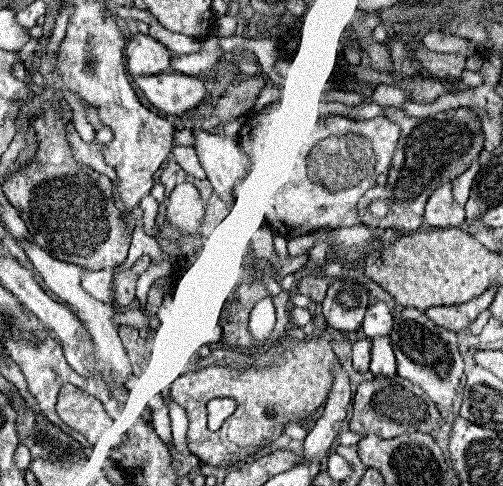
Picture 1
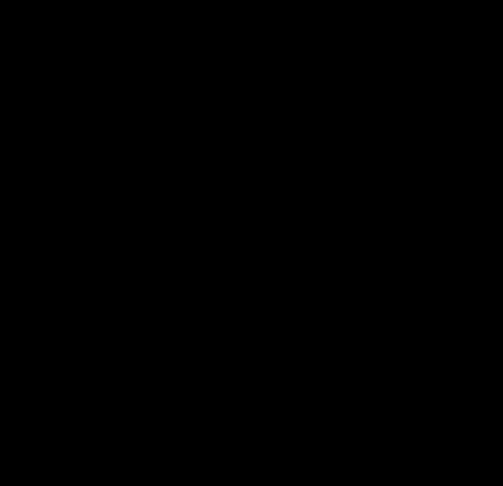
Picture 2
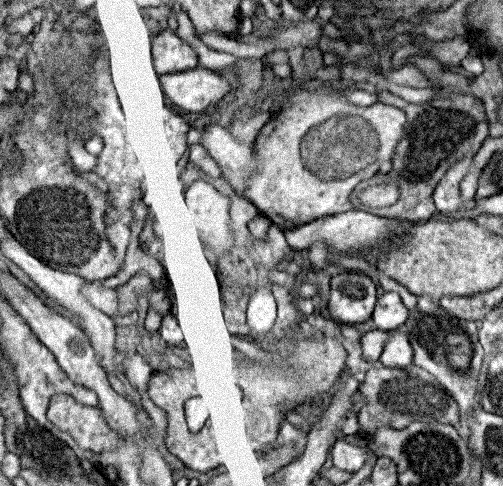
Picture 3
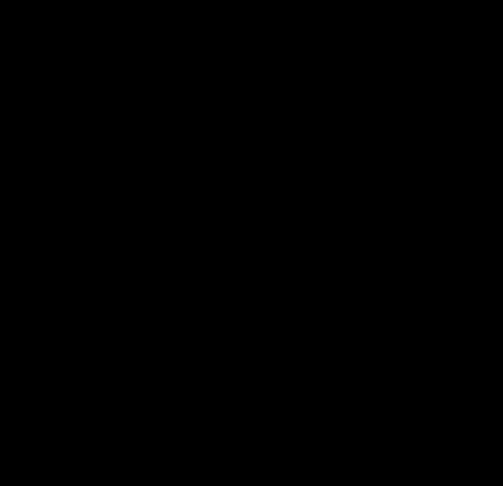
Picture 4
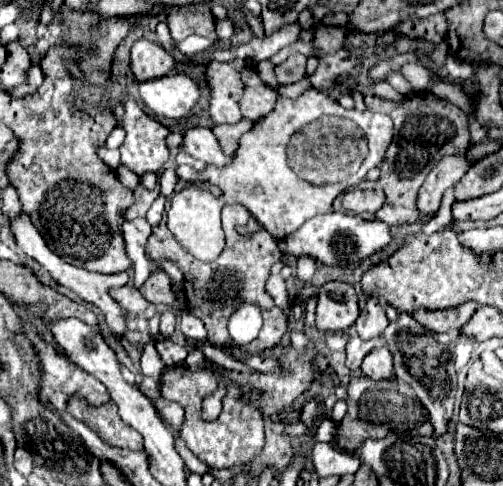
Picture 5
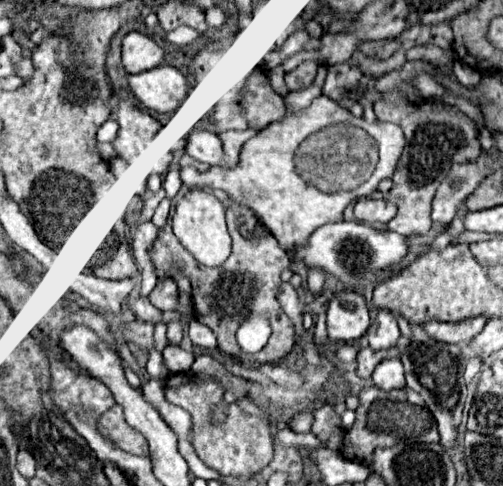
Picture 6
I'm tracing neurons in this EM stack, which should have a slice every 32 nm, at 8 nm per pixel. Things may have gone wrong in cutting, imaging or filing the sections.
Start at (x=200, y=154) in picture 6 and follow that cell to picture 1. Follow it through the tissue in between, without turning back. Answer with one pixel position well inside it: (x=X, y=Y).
(x=227, y=164)

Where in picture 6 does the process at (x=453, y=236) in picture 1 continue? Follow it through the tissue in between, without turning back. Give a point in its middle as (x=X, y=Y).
(x=441, y=286)

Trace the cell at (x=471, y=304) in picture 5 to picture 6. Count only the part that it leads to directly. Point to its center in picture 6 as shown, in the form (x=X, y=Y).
(x=453, y=334)

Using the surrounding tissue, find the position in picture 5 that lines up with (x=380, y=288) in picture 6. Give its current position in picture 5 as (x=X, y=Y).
(x=368, y=278)

